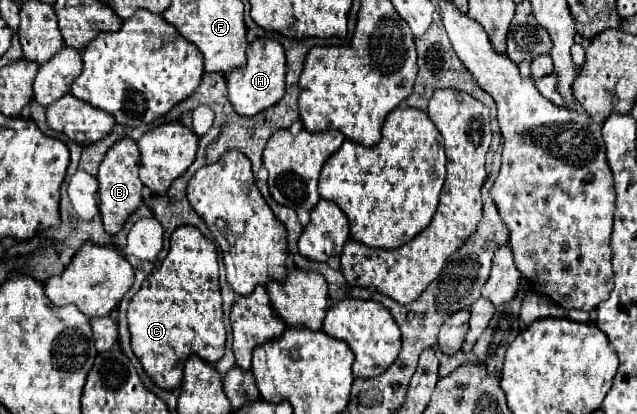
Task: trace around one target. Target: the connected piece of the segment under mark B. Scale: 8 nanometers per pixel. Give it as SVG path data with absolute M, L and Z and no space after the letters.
M123 138L107 152L107 156L103 158L103 162L99 166L97 182L99 182L99 210L101 210L103 226L105 226L105 232L113 236L123 228L127 218L141 204L143 184L139 180L139 148L137 148L135 140Z

